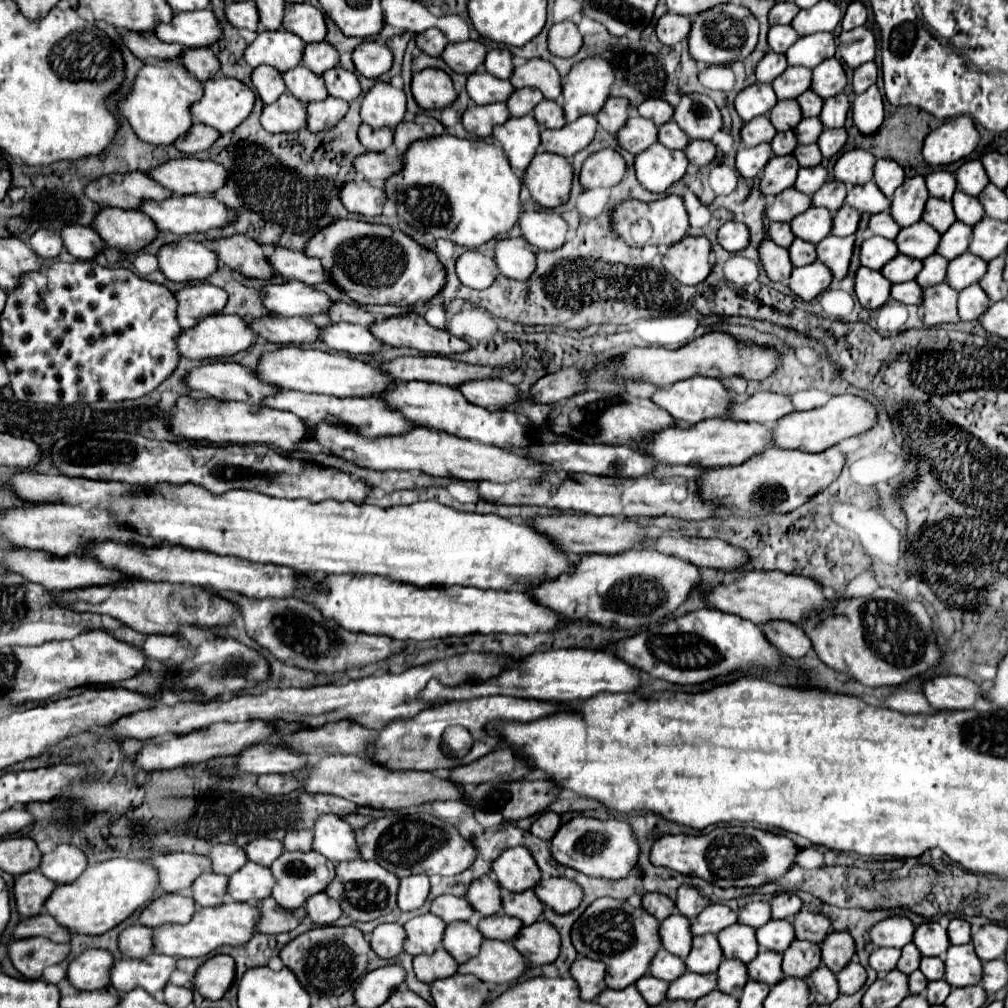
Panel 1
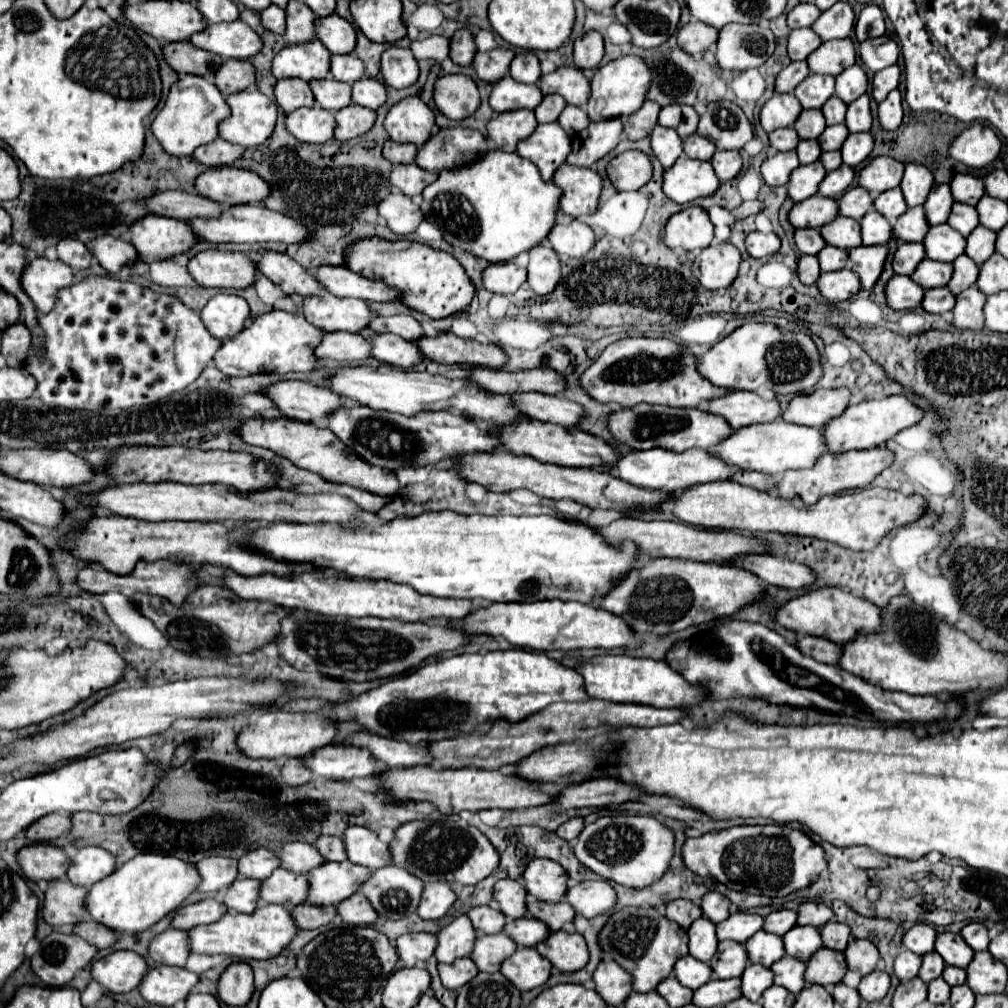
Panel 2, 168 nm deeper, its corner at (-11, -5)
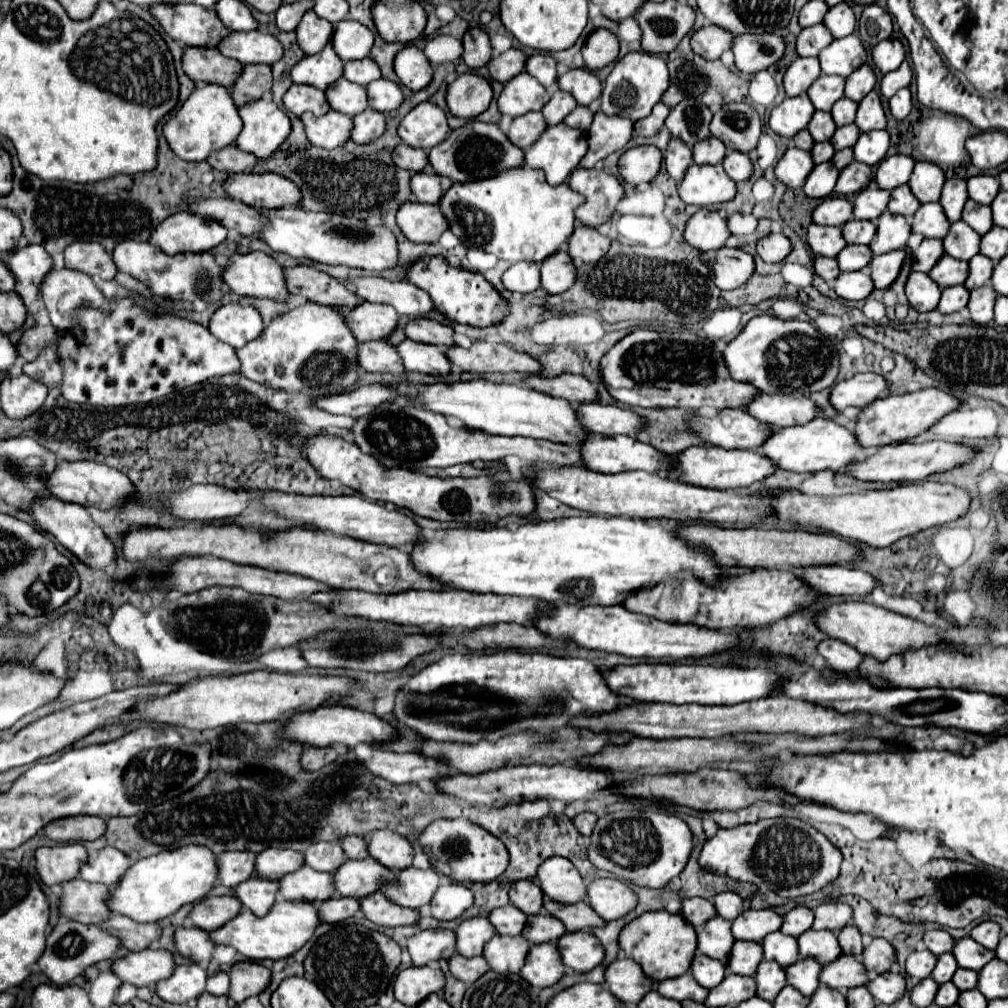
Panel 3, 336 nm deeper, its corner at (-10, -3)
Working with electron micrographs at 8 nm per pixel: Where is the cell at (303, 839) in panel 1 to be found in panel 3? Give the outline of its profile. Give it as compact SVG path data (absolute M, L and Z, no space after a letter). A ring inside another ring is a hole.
M347 835L341 841L343 853L347 855L347 859L365 859L367 857L367 847L363 837L355 837L355 835Z

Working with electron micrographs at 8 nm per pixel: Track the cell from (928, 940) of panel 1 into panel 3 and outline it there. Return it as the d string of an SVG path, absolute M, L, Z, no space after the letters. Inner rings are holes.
M961 937L955 941L955 947L951 951L955 955L955 961L963 969L973 969L979 971L985 963L989 963L995 957L995 951L989 951L975 943L971 937Z

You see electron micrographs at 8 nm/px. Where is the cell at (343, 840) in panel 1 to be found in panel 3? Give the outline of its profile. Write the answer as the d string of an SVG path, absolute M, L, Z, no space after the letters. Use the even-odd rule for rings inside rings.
M377 829L365 835L365 839L369 857L377 859L387 869L405 869L411 865L415 849L403 835L389 829Z

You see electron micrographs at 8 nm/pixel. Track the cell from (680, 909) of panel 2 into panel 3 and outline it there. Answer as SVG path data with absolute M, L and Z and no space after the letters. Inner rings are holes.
M681 899L681 915L695 927L701 927L715 915L715 907L707 899Z

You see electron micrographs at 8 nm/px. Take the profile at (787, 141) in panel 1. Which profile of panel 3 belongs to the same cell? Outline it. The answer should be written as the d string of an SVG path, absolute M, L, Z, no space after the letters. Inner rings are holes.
M827 141L827 143L815 143L815 147L811 147L809 153L811 153L811 157L815 159L815 163L819 165L819 163L825 163L825 161L831 161L835 149L833 149L833 145Z

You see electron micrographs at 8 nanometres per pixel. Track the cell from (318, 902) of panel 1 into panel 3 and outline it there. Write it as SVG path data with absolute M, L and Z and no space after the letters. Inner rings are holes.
M379 891L367 895L361 901L361 911L363 911L365 919L369 919L375 925L383 925L383 927L413 925L417 921L417 913L413 909L391 903L383 895L379 895Z

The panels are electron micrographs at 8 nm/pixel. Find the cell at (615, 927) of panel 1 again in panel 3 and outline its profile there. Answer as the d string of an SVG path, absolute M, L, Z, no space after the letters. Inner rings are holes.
M647 911L623 927L619 933L619 947L625 957L631 957L641 965L643 973L653 983L661 983L663 979L673 979L689 971L697 947L697 935L693 925L681 915L671 915L667 911Z

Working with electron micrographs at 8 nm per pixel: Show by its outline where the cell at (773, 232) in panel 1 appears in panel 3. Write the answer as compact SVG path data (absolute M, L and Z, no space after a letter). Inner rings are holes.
M811 223L811 227L807 227L807 245L815 255L835 257L847 243L841 235L841 227L823 227Z

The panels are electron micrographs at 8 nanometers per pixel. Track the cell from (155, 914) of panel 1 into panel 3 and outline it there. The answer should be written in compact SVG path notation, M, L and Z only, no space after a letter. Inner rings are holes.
M205 897L199 903L195 903L193 911L189 913L189 921L203 929L213 931L227 923L227 919L233 919L241 909L241 903L237 897Z

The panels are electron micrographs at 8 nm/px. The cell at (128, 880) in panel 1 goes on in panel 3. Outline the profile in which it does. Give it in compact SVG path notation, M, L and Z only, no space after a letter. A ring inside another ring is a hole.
M185 845L175 851L161 851L157 855L139 859L127 869L127 875L109 889L107 907L111 913L131 917L137 923L157 923L173 915L185 903L201 901L217 881L215 855L201 845Z

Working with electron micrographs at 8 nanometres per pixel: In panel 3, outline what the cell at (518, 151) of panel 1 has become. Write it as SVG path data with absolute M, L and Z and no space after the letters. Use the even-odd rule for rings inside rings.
M565 123L547 127L547 131L525 151L525 165L531 169L543 169L551 185L561 185L569 173L579 167L581 157L587 151L587 137L579 129L571 129Z

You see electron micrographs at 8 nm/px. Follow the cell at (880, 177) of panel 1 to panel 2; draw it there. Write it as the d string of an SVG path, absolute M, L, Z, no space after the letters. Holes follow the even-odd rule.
M908 163L906 165L900 189L904 193L904 199L906 199L908 207L924 205L932 187L934 187L934 175L928 167L918 165L918 163Z

